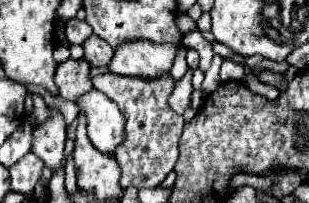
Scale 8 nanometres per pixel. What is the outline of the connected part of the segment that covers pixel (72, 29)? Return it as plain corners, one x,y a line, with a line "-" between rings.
71,19
65,23
65,35
71,45
83,45
83,41
93,35
93,29
85,21

